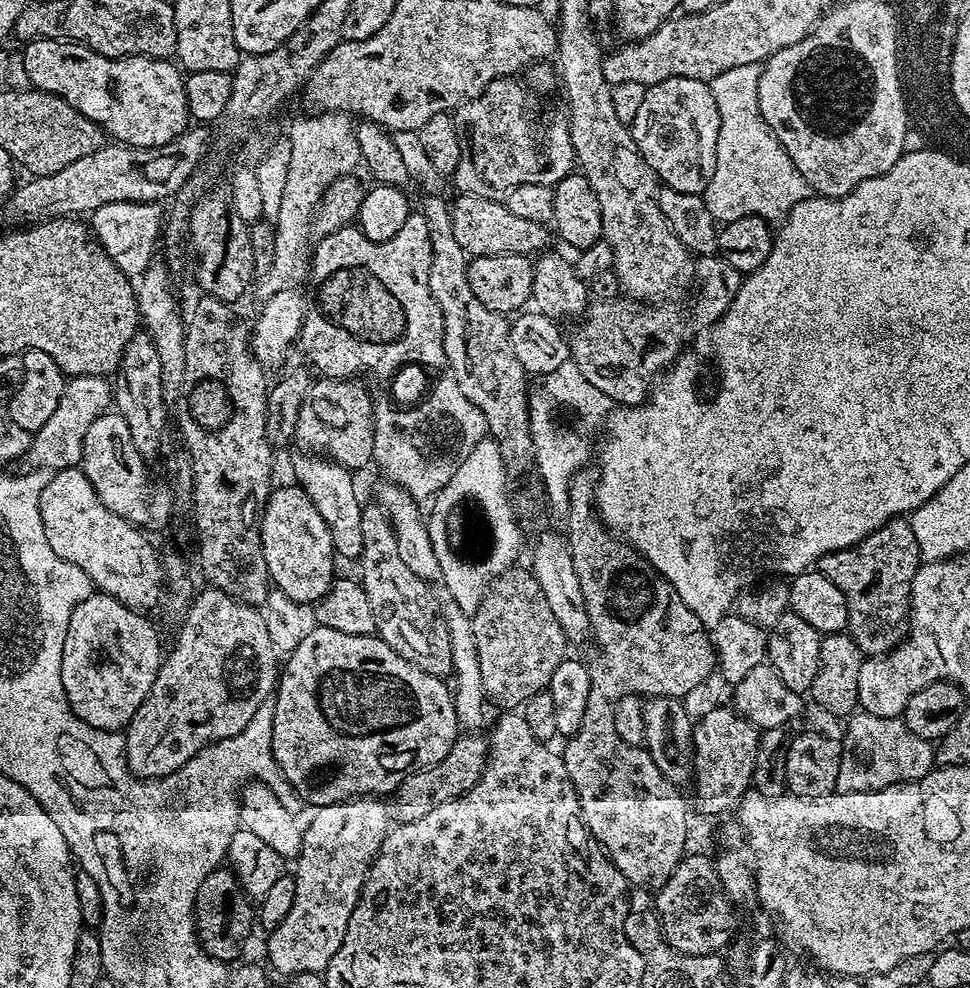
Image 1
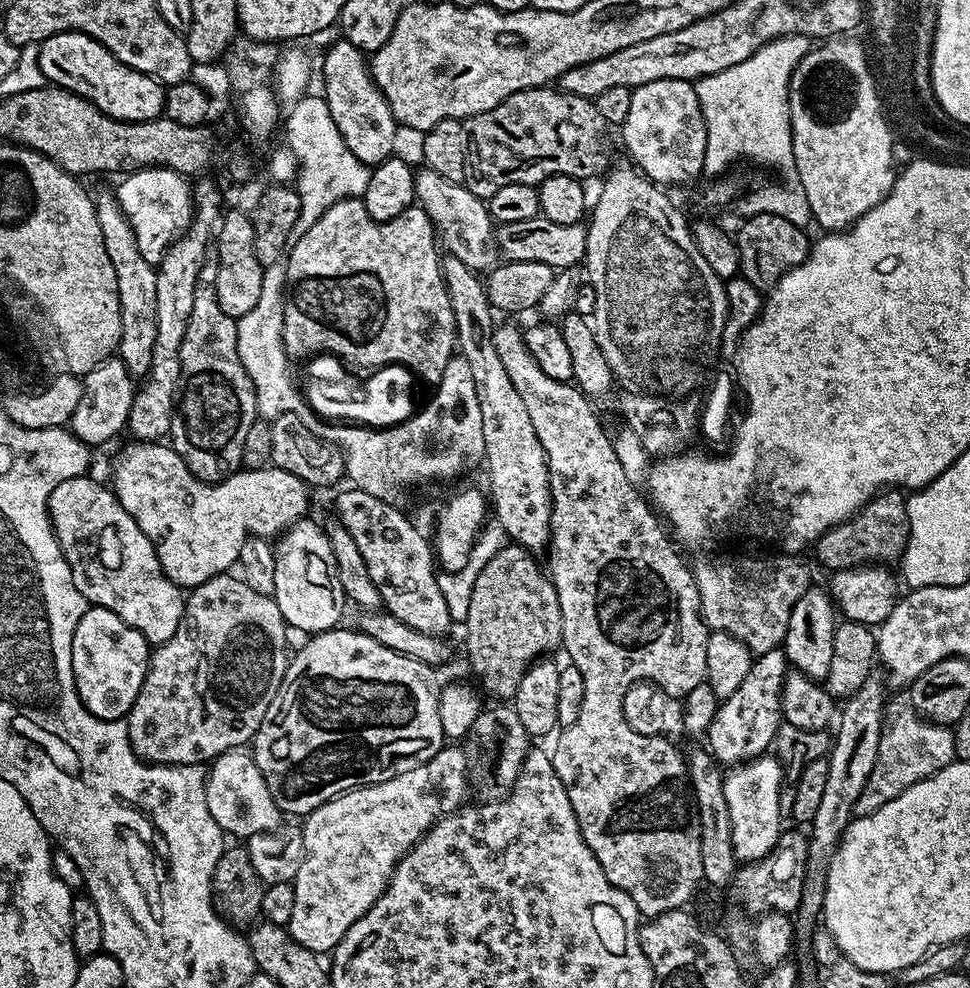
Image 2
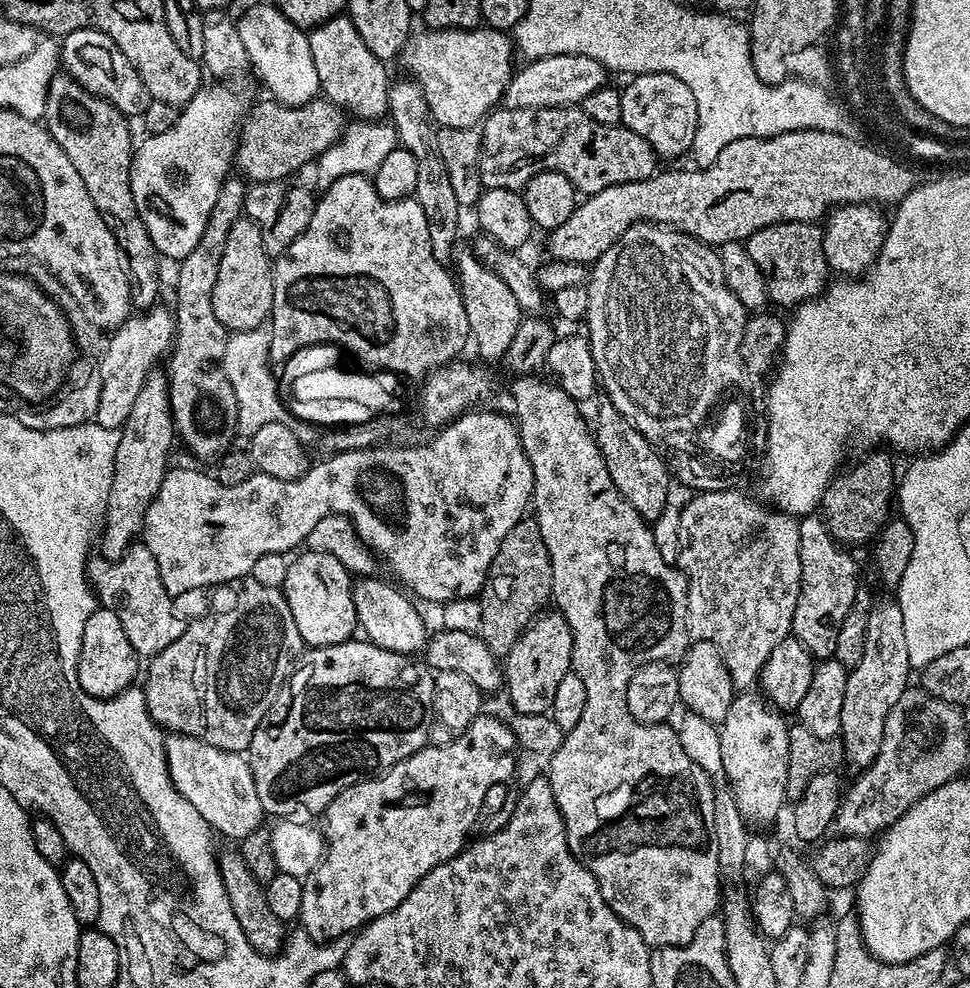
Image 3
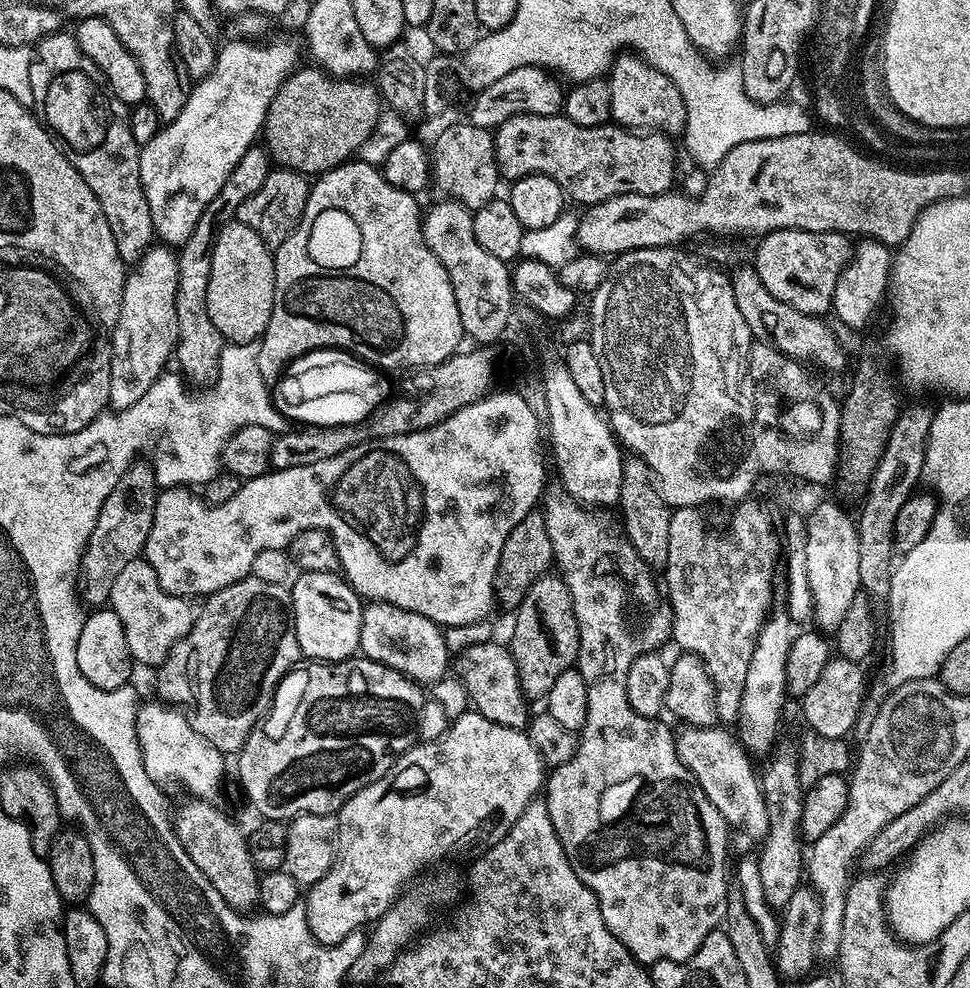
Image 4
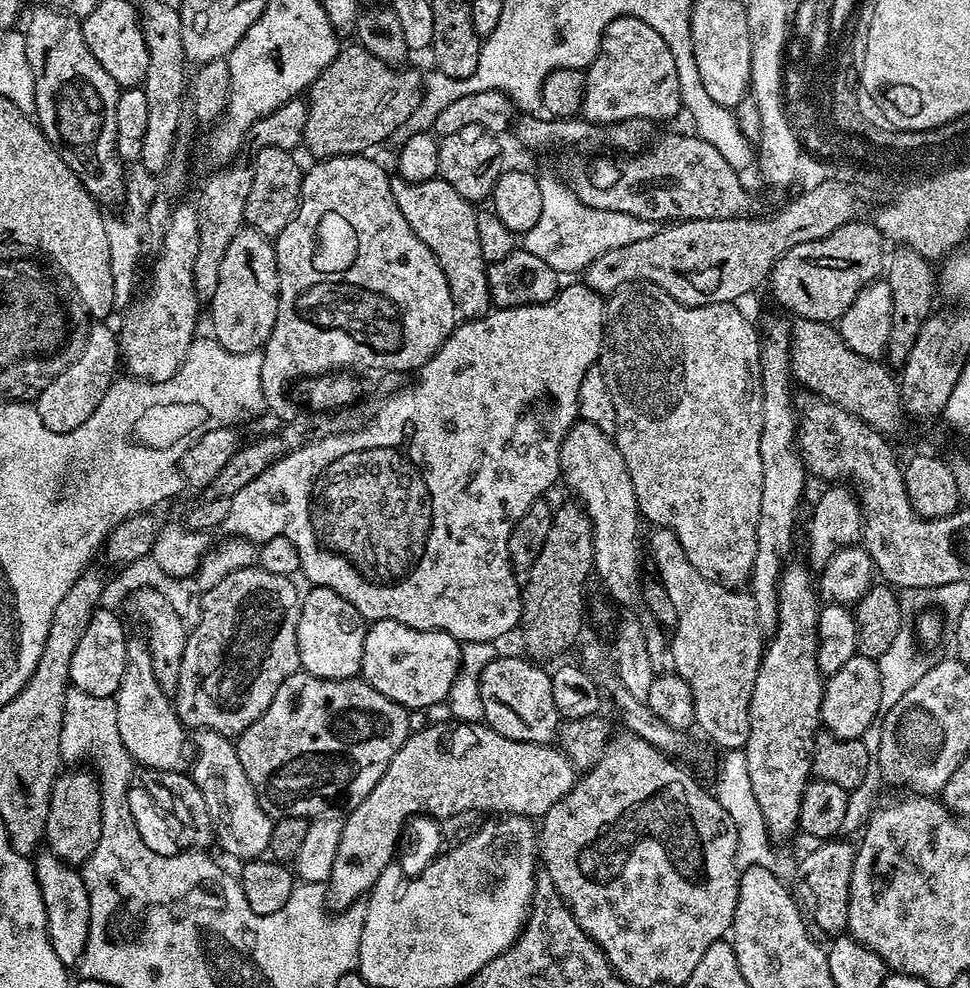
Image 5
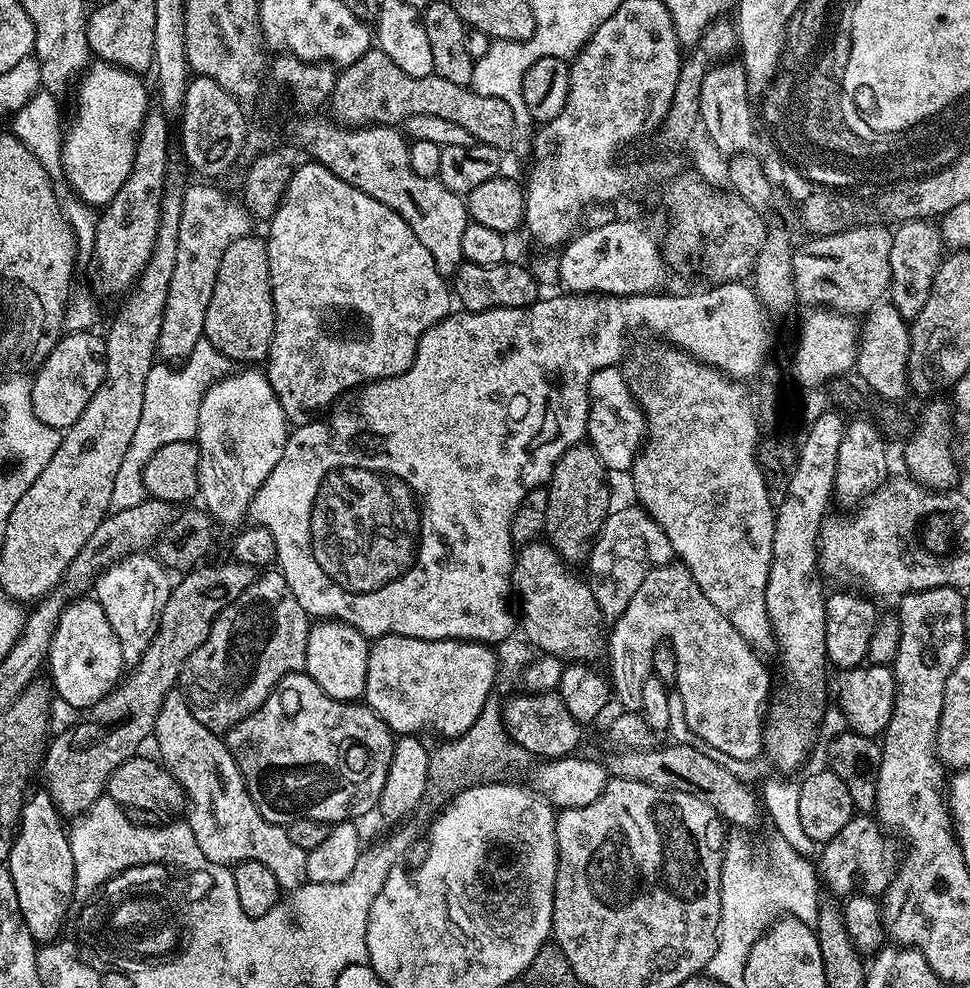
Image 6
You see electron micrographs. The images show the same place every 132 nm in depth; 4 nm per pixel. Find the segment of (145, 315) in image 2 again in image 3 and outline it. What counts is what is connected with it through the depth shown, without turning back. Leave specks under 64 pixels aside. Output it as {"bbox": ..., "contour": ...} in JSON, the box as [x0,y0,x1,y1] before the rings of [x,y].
{"bbox":[42,74,161,310],"contour":[[[57,74],[53,77],[46,94],[46,106],[42,123],[49,134],[66,150],[66,158],[74,162],[74,170],[78,170],[78,178],[86,182],[86,194],[90,194],[90,202],[102,214],[102,222],[110,226],[114,238],[118,242],[128,269],[128,285],[130,286],[130,302],[133,309],[147,310],[157,307],[160,296],[160,263],[161,257],[156,251],[154,242],[150,242],[150,234],[146,234],[146,226],[142,226],[142,218],[138,218],[138,206],[134,206],[134,194],[130,194],[130,166],[134,151],[134,139],[128,129],[129,117],[119,112],[116,107],[93,92],[88,92],[81,84],[76,83],[67,74]]]}

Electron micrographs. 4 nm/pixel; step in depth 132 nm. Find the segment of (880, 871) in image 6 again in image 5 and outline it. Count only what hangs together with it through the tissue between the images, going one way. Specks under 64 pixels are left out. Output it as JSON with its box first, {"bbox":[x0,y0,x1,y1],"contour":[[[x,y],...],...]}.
{"bbox":[794,838,855,938],"contour":[[[833,838],[822,842],[813,852],[803,853],[804,861],[796,868],[796,888],[794,884],[796,902],[805,917],[813,925],[816,923],[828,938],[841,935],[848,927],[848,899],[850,898],[848,887],[855,857],[853,845],[848,845],[844,838]]]}

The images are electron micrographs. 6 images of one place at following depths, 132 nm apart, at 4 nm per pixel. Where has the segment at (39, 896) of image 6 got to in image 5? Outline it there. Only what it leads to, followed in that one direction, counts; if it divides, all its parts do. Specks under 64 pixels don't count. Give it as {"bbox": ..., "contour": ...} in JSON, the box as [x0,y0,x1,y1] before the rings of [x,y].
{"bbox":[34,850,90,966],"contour":[[[47,850],[35,857],[34,867],[38,886],[42,890],[42,902],[46,906],[50,946],[54,946],[58,962],[66,966],[79,965],[90,934],[90,894],[84,885],[84,877],[73,865],[62,863],[54,853]]]}

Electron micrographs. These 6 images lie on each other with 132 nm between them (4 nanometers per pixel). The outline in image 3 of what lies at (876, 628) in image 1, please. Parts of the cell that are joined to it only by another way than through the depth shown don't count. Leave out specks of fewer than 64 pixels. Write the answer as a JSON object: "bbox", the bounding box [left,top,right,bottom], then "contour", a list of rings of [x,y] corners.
{"bbox":[822,450,898,546],"contour":[[[884,450],[869,451],[872,453],[862,457],[857,464],[837,471],[824,492],[822,512],[826,517],[828,529],[832,537],[845,546],[864,544],[867,540],[875,541],[880,535],[881,528],[890,519],[888,511],[891,508],[893,511],[894,493],[898,487],[898,472],[892,469],[892,464],[888,461],[889,453],[880,451]]]}

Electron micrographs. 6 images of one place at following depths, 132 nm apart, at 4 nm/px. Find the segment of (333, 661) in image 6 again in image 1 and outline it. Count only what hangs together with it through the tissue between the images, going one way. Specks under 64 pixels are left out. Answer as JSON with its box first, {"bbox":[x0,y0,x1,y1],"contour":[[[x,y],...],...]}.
{"bbox":[258,486,334,606],"contour":[[[299,486],[291,487],[273,487],[268,493],[268,499],[263,501],[264,513],[258,519],[260,545],[271,583],[294,603],[312,606],[324,597],[332,585],[334,549],[330,530],[326,522],[322,522],[322,514],[314,510],[314,502],[310,502]]]}

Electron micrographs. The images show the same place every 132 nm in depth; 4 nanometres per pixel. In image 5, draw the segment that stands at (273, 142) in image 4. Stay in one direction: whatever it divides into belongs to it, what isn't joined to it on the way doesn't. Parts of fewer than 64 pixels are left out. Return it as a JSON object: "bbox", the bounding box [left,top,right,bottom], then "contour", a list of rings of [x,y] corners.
{"bbox":[303,43,424,158],"contour":[[[359,43],[341,47],[339,54],[318,74],[318,78],[312,83],[312,87],[306,93],[308,113],[306,114],[306,126],[304,127],[303,147],[309,148],[316,158],[330,156],[355,156],[367,153],[367,148],[388,140],[397,135],[399,128],[414,114],[419,106],[420,99],[424,96],[422,76],[416,72],[400,72],[399,67],[382,62],[382,58],[374,58],[370,50],[361,48]]]}

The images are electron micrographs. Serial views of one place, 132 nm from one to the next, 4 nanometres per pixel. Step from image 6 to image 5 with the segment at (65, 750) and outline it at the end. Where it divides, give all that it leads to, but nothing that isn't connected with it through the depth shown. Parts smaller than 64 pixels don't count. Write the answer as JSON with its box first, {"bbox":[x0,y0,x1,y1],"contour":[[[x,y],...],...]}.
{"bbox":[44,766,102,866],"contour":[[[76,766],[73,772],[61,771],[56,777],[52,793],[50,794],[50,814],[46,818],[46,830],[44,839],[47,851],[54,853],[64,864],[82,866],[94,854],[94,846],[102,838],[102,794],[100,793],[100,781],[96,779],[91,771],[83,772],[83,767]]]}

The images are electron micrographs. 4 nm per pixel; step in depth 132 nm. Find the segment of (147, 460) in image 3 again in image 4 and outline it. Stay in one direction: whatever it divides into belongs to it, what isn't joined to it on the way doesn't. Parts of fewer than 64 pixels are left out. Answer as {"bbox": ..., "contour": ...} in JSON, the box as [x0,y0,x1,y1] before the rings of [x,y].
{"bbox":[78,462,158,610],"contour":[[[134,462],[128,467],[126,474],[118,478],[118,486],[110,490],[110,498],[102,502],[98,522],[94,522],[94,530],[80,559],[78,596],[89,609],[95,610],[107,605],[110,601],[110,590],[114,590],[118,574],[122,574],[122,570],[126,570],[130,562],[143,557],[146,538],[150,538],[150,526],[154,526],[157,495],[158,485],[152,465],[147,462]]]}

